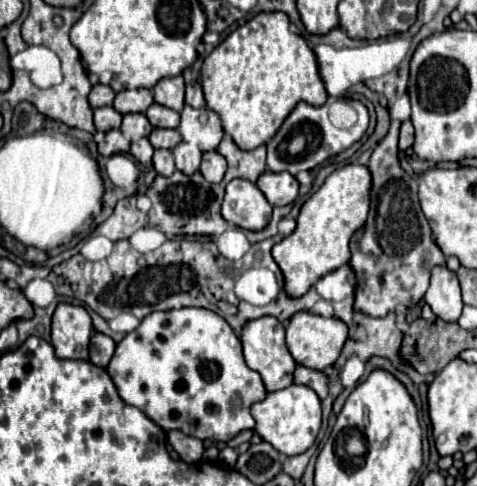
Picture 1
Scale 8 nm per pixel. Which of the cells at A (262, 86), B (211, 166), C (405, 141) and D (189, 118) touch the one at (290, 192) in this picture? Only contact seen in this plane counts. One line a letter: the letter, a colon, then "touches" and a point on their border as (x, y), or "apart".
A: apart
B: apart
C: apart
D: apart

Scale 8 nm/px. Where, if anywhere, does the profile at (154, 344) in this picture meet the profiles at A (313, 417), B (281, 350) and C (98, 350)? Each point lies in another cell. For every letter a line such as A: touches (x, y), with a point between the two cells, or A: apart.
A: touches (250, 410)
B: touches (250, 367)
C: touches (112, 355)

